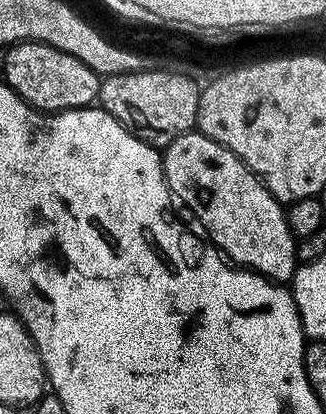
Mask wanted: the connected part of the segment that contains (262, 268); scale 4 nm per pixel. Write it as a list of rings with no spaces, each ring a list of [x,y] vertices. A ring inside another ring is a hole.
[[[196,130],[181,134],[177,142],[166,148],[162,157],[167,189],[171,191],[172,197],[178,203],[180,200],[195,215],[196,222],[207,231],[206,239],[218,248],[230,263],[249,272],[256,272],[257,275],[264,276],[266,280],[273,280],[280,286],[290,285],[294,281],[295,274],[301,267],[301,260],[298,260],[300,245],[287,220],[284,205],[280,204],[277,198],[273,198],[263,181],[253,174],[253,170],[249,170],[249,166],[245,166],[245,162],[241,162],[241,158],[237,158],[237,154],[225,150],[225,146],[213,142],[213,138]]]

